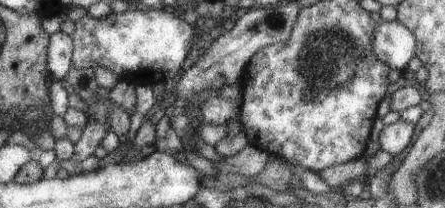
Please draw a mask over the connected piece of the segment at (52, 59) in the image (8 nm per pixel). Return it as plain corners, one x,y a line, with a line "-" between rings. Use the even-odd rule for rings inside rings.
57,30
49,34
47,43
47,71
54,81
64,79
71,67
72,39
70,35

